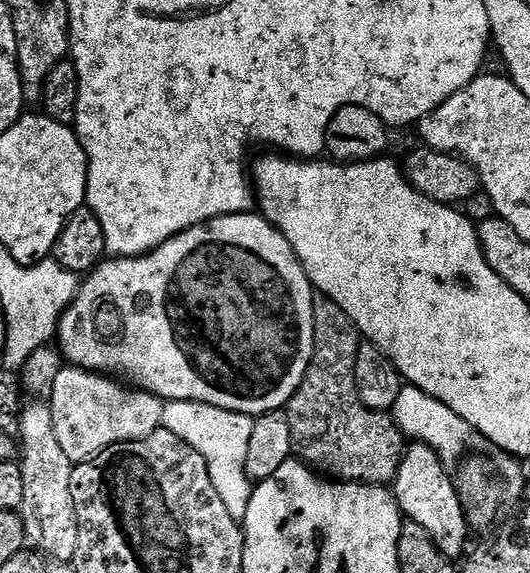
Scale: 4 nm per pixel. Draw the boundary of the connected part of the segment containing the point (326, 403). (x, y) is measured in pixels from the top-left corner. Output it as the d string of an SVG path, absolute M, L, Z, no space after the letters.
M313 292L312 306L314 351L310 367L306 367L306 375L302 375L298 391L294 391L286 406L295 456L328 479L341 483L359 481L362 485L391 486L404 459L406 437L400 432L391 412L380 413L376 409L366 407L366 403L362 403L358 395L354 379L354 363L358 359L362 344L358 327L350 319L350 315L346 315L346 311L342 311L342 307L338 307L338 303L334 303L334 299L330 299L325 293Z

